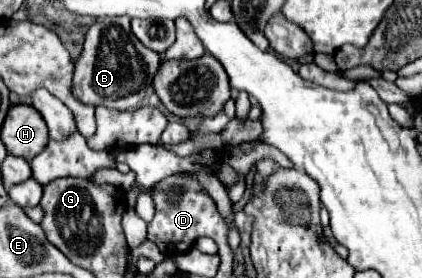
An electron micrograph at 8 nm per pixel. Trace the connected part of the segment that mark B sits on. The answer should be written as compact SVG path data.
M106 17L106 19L98 19L86 33L86 41L84 41L84 51L82 57L76 61L76 69L74 69L74 85L72 85L72 93L78 101L92 105L92 107L108 107L108 109L118 109L118 111L126 111L126 109L136 109L140 105L140 101L146 95L148 83L152 83L156 69L160 65L160 55L156 55L154 51L150 51L148 47L144 47L134 33L130 31L130 21L128 17Z

